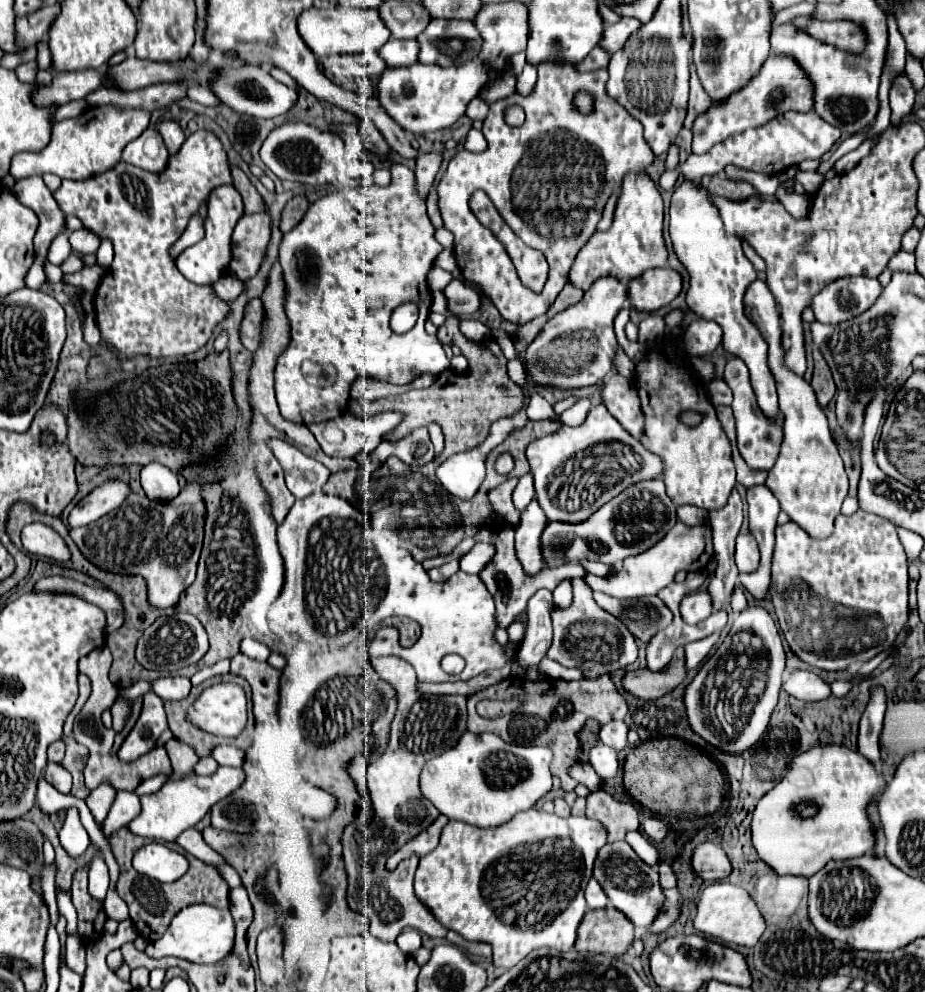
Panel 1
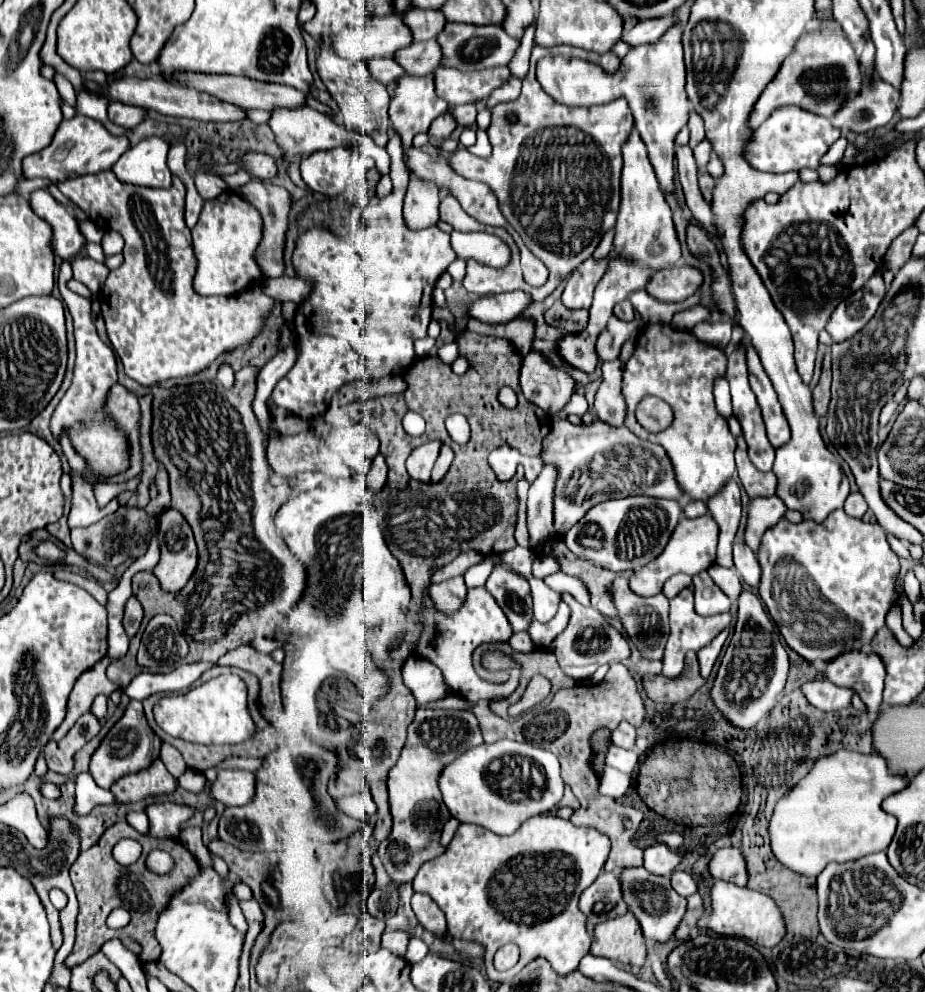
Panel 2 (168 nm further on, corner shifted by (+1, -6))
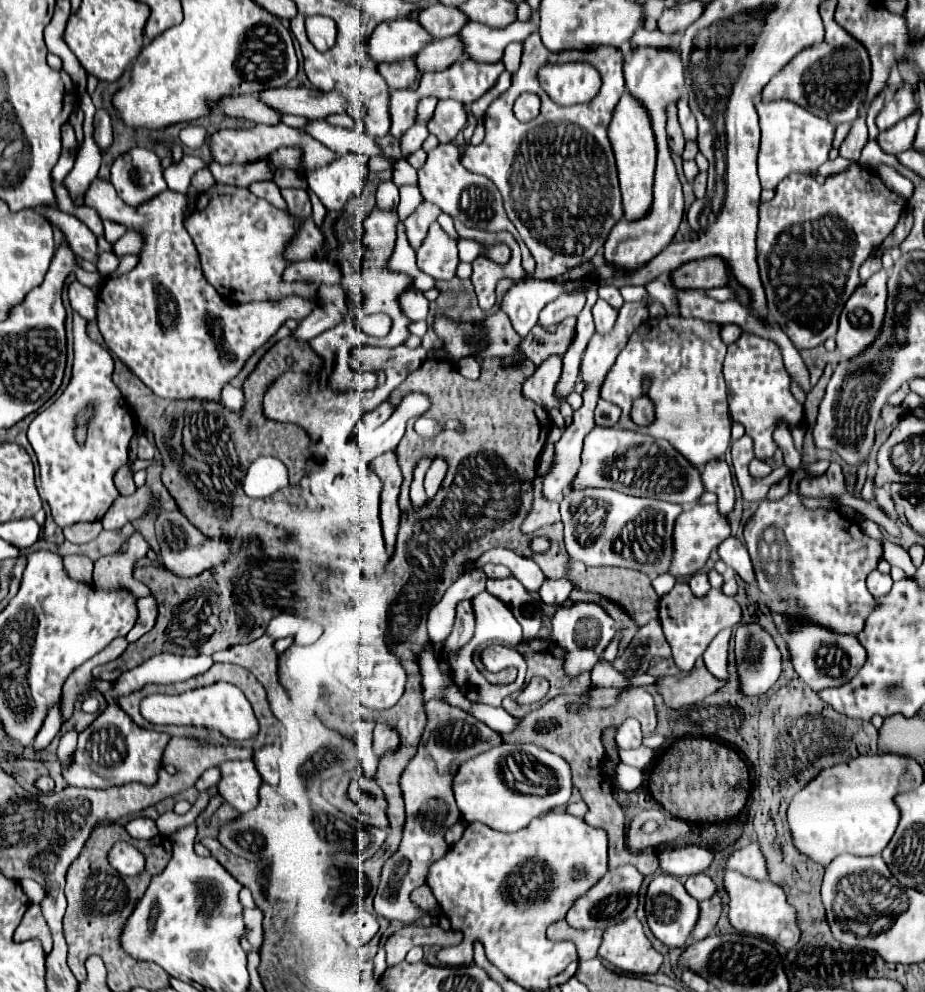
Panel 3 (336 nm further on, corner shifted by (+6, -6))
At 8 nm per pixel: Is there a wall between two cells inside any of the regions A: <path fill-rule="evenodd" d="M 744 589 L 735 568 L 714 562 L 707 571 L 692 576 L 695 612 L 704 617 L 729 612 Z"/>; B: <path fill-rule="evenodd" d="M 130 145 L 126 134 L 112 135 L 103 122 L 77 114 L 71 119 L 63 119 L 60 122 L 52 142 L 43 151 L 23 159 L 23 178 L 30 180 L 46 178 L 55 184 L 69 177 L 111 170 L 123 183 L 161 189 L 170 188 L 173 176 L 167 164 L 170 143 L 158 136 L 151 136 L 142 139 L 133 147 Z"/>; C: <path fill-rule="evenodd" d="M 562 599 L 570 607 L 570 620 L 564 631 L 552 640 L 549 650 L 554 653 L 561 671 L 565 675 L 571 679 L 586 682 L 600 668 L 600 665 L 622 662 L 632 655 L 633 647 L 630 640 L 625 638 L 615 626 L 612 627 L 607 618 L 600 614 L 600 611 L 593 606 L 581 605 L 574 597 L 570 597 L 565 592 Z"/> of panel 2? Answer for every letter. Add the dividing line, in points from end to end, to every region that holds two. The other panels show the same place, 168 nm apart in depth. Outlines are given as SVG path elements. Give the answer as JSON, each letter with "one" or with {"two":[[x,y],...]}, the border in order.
{"A":{"two":[[706,572],[718,587],[732,602]]},"B":{"two":[[130,148],[112,164],[111,169]]},"C":"one"}

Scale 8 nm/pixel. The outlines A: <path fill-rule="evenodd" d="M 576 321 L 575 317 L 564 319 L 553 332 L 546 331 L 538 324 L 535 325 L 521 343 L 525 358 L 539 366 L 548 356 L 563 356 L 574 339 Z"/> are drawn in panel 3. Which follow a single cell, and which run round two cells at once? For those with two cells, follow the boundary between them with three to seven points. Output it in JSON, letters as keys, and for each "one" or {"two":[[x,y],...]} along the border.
{"A":"one"}

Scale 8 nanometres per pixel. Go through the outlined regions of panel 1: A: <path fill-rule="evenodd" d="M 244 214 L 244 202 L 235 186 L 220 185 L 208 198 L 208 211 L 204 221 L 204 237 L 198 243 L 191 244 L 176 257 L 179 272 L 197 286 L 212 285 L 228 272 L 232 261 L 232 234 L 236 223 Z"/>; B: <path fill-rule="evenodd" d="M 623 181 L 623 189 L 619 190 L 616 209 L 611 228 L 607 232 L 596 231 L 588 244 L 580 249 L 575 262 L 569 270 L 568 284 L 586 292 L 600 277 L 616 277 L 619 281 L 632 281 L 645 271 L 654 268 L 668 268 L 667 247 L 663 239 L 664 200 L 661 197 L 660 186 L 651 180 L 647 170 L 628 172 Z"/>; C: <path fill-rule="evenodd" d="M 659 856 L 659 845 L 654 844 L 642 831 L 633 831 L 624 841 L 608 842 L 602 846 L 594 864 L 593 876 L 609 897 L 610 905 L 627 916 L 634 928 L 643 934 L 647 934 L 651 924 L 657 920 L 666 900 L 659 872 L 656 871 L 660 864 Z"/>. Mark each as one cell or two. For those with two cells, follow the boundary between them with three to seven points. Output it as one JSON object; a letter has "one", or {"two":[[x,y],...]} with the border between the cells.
{"A":"one","B":"one","C":{"two":[[626,840],[643,860],[655,867]]}}

